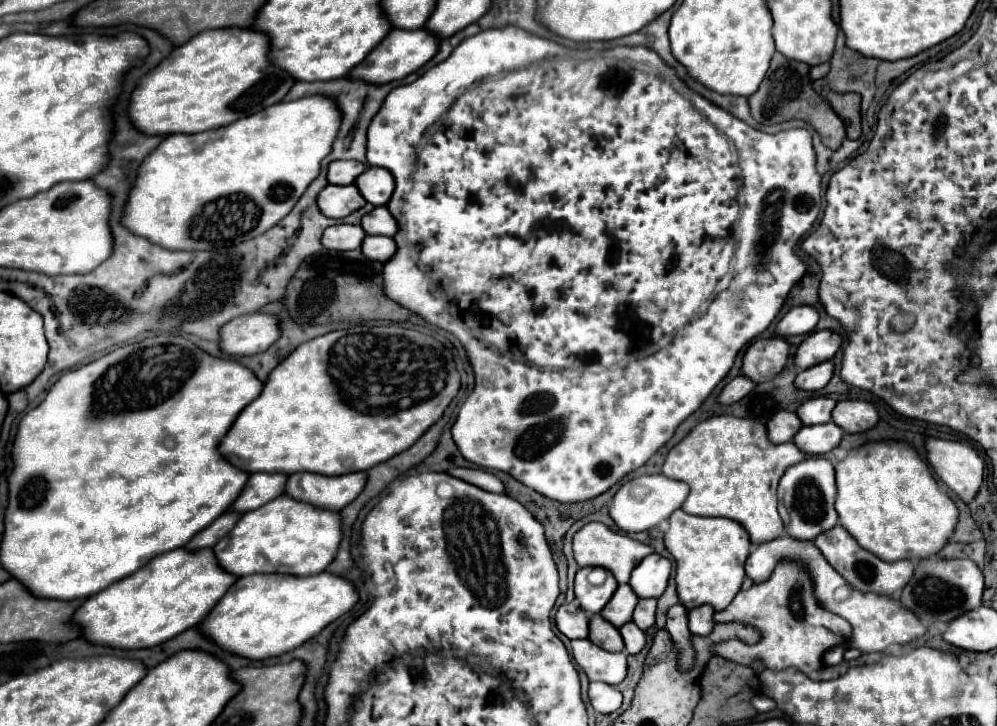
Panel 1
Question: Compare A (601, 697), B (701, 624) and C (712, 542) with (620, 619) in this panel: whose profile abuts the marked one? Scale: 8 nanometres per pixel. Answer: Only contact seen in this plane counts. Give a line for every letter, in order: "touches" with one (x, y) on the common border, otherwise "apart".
A: apart
B: apart
C: apart

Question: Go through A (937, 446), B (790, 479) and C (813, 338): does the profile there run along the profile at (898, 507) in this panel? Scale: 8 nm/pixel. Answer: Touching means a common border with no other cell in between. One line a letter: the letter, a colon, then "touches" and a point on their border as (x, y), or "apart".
A: touches (932, 471)
B: touches (835, 495)
C: apart

